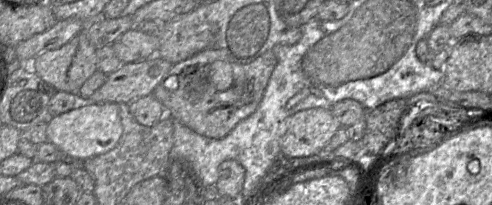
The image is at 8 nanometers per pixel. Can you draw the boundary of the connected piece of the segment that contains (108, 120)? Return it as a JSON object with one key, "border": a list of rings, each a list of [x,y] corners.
{"border":[[[82,101],[72,110],[52,117],[47,124],[47,141],[66,155],[86,160],[112,150],[123,133],[119,104]]]}

